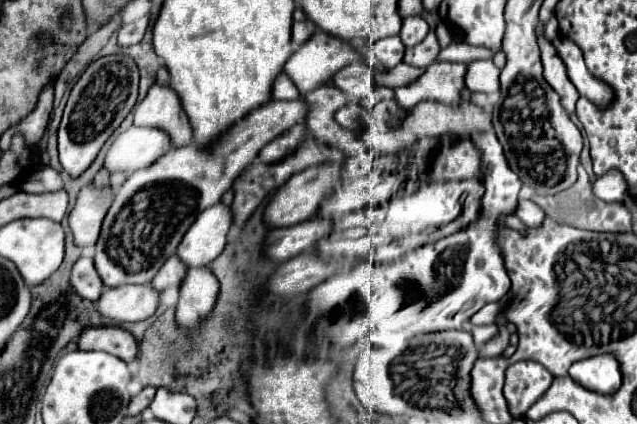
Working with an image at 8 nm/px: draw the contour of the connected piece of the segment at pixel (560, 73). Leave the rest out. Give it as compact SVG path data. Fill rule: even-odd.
M542 36L538 38L540 44L540 52L542 52L542 64L544 64L544 80L554 88L554 92L560 96L562 108L568 114L574 114L574 104L580 98L580 94L576 92L574 84L568 80L566 76L566 68L564 62L560 60L560 56L556 54L556 50L552 48L552 44L548 40L544 40Z

